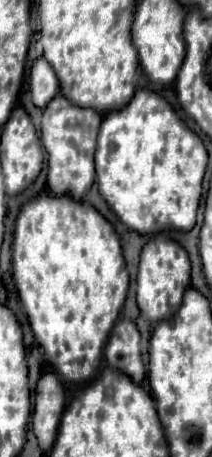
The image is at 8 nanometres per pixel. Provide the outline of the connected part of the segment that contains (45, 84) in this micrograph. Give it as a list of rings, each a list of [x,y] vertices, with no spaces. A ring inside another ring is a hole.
[[[38,59],[32,67],[32,81],[30,81],[32,103],[44,109],[56,95],[58,95],[58,77],[46,59]]]

